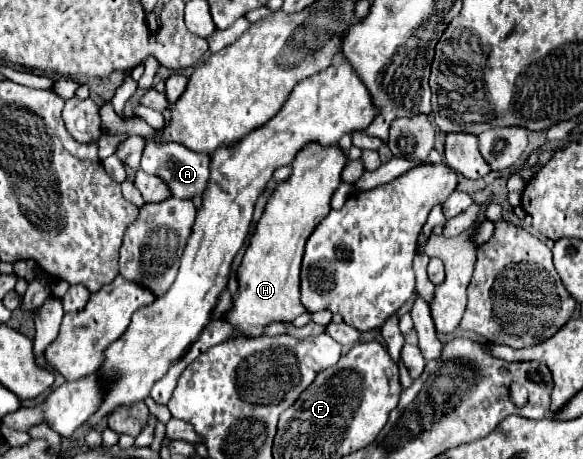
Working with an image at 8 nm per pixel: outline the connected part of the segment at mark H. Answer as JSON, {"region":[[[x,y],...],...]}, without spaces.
{"region":[[[310,143],[292,161],[292,175],[276,185],[238,267],[240,289],[232,297],[234,307],[226,315],[226,321],[236,327],[234,335],[256,337],[262,335],[264,325],[272,321],[294,321],[306,313],[300,301],[300,261],[304,245],[314,227],[330,213],[330,199],[342,183],[346,163],[348,155],[338,145],[324,147]]]}

